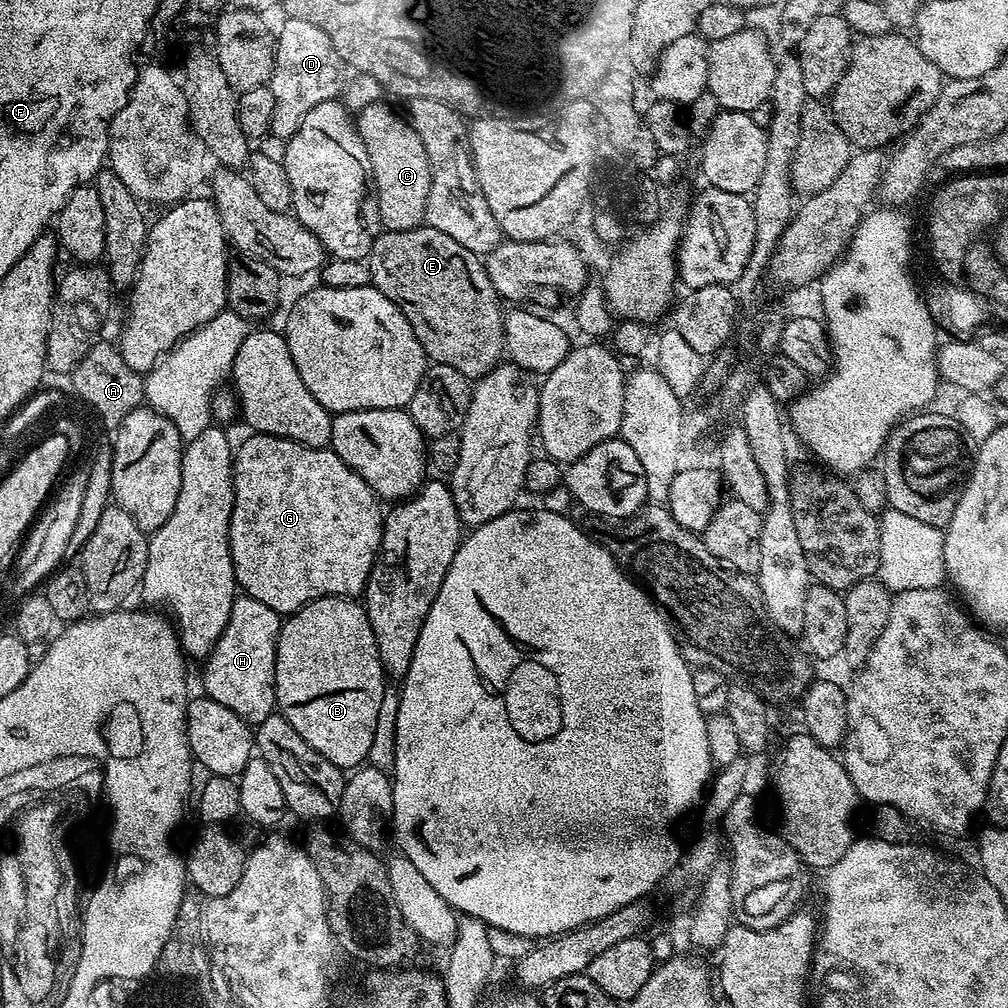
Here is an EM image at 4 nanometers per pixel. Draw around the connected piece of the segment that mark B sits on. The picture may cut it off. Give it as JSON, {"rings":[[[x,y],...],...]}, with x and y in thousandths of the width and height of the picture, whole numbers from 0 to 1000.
{"rings":[[[320,591],[314,595],[309,595],[279,618],[274,642],[274,700],[277,709],[282,710],[284,716],[288,716],[288,720],[292,720],[292,724],[296,724],[296,728],[300,728],[300,732],[304,732],[304,736],[312,740],[315,748],[319,748],[319,752],[331,756],[331,760],[335,760],[338,764],[357,762],[369,746],[369,737],[373,734],[373,721],[377,718],[377,705],[381,702],[381,675],[383,676],[383,668],[375,649],[375,637],[367,621],[365,606],[361,604],[356,594],[343,591]]]}

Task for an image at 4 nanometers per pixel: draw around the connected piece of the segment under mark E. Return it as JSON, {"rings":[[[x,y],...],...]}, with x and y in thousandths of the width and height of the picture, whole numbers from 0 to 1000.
{"rings":[[[418,224],[407,228],[378,229],[363,261],[369,273],[368,285],[383,292],[383,296],[399,308],[403,319],[407,319],[407,327],[411,327],[411,335],[415,335],[421,352],[428,360],[450,363],[450,367],[466,379],[490,368],[497,360],[501,352],[501,311],[496,310],[498,298],[487,283],[480,259],[473,251],[462,248],[462,244],[454,244],[454,240],[450,240],[446,232],[438,232],[438,228]]]}

